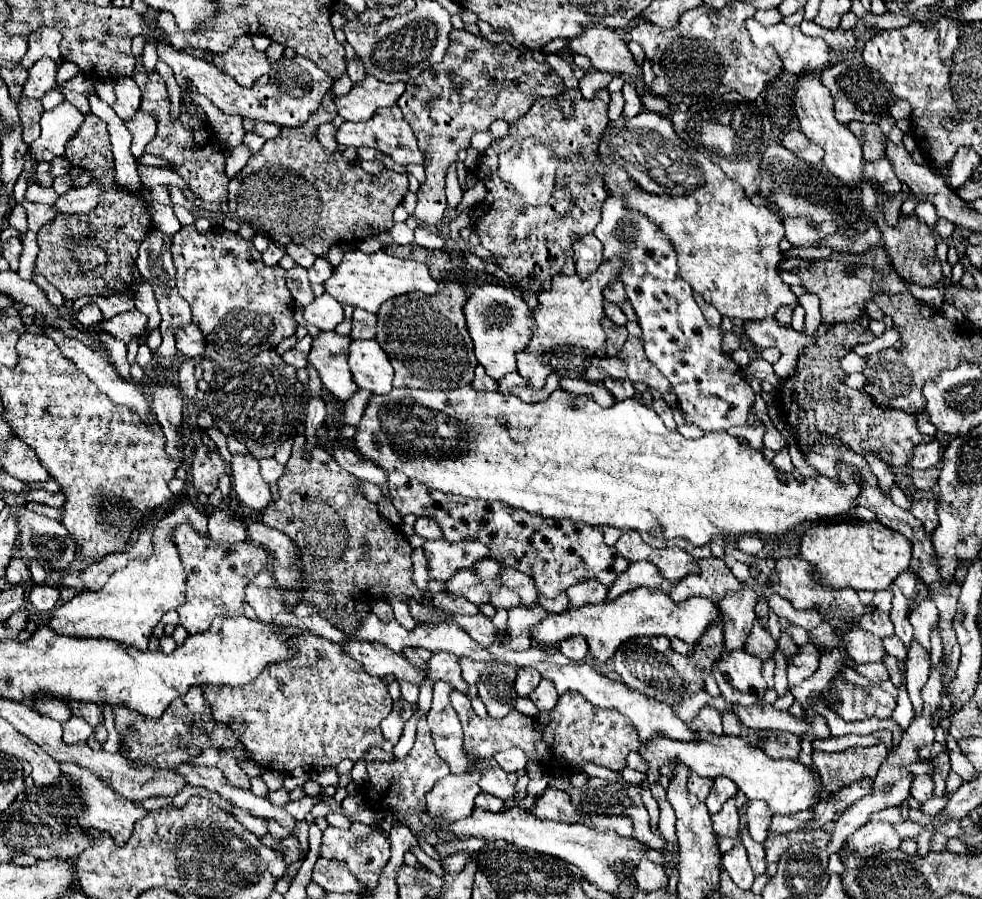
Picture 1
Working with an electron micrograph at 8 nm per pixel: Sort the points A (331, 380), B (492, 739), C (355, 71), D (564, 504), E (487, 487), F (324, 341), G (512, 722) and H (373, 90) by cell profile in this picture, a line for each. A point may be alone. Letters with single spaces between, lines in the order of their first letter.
A F
B G
C
D E
H

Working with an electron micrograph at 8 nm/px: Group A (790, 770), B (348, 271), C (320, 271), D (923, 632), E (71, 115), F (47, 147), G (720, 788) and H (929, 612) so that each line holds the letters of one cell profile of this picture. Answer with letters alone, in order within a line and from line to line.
A
B
C
D H
E F
G

